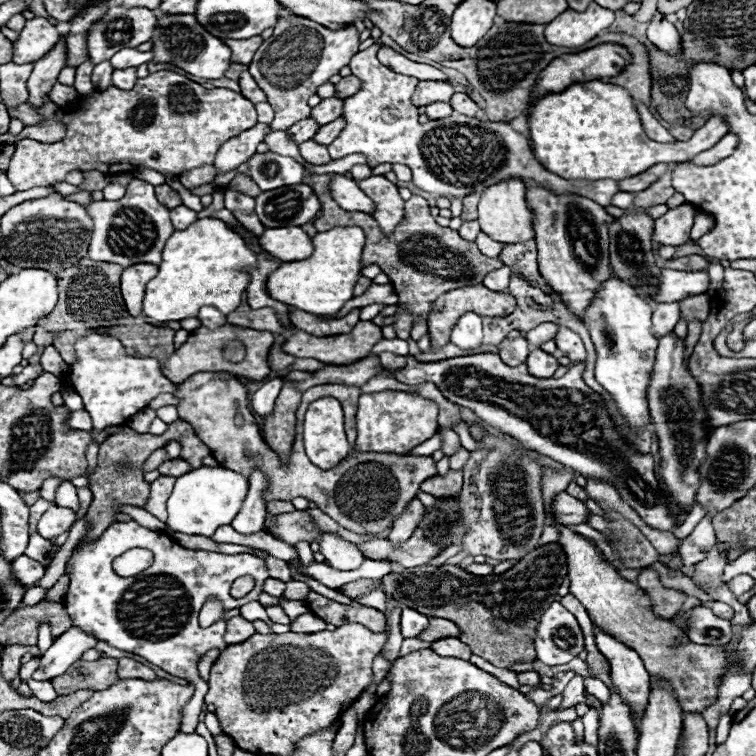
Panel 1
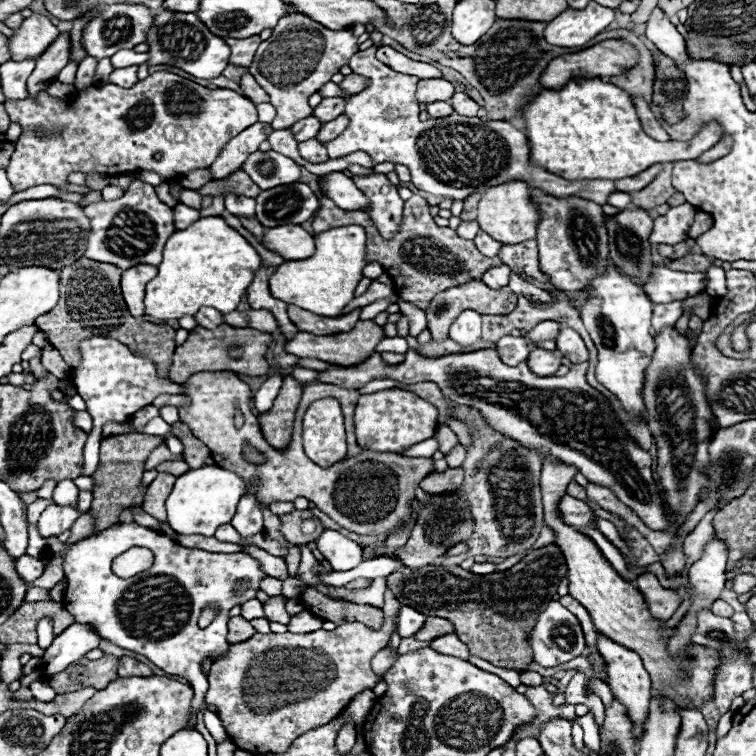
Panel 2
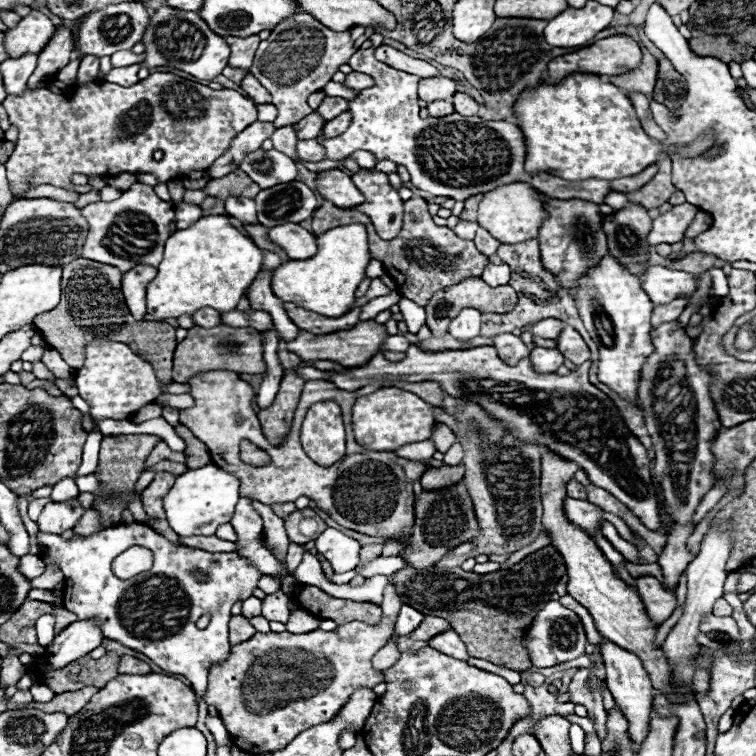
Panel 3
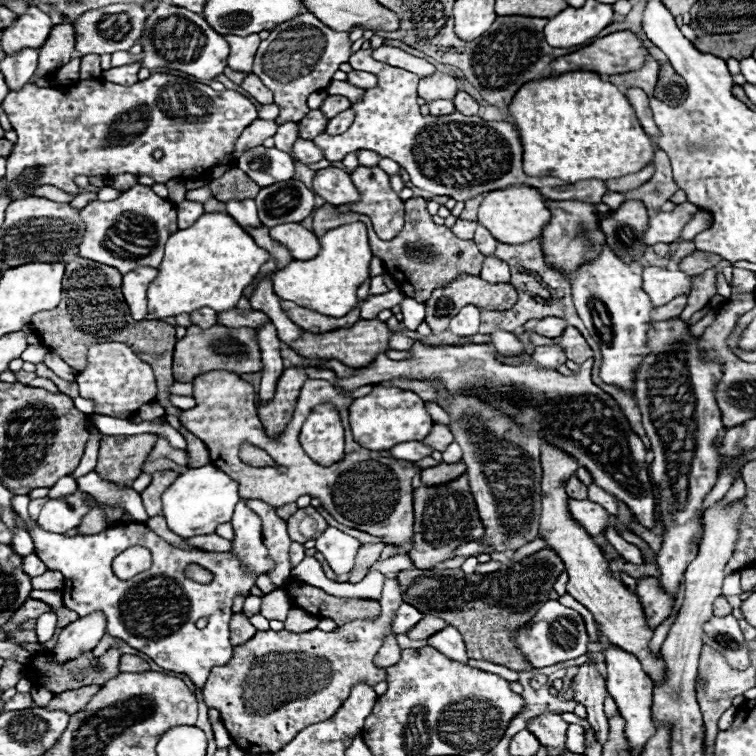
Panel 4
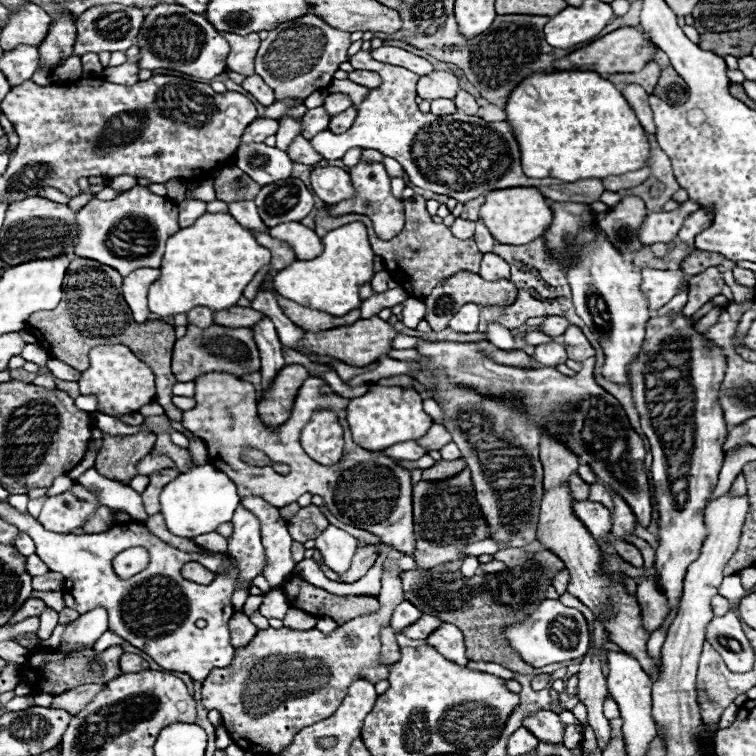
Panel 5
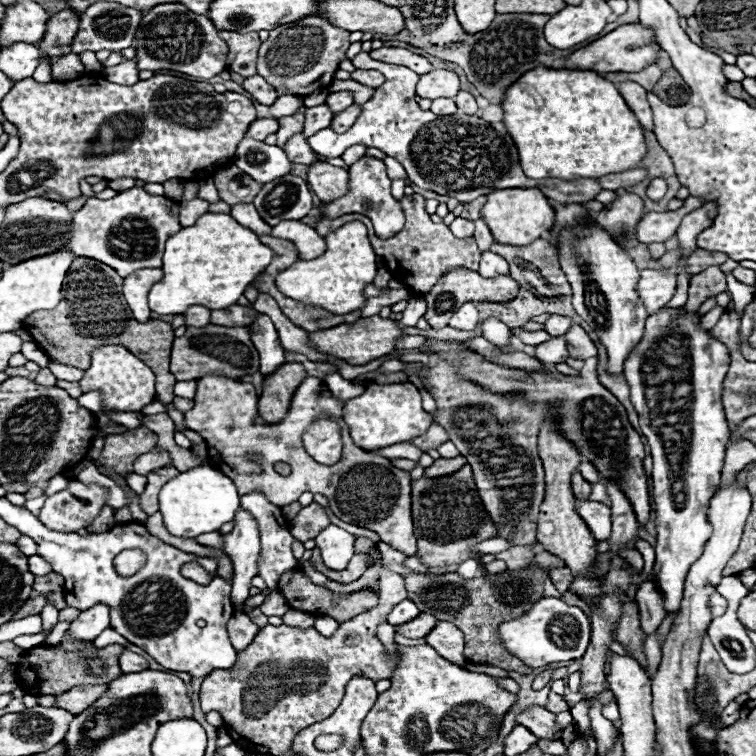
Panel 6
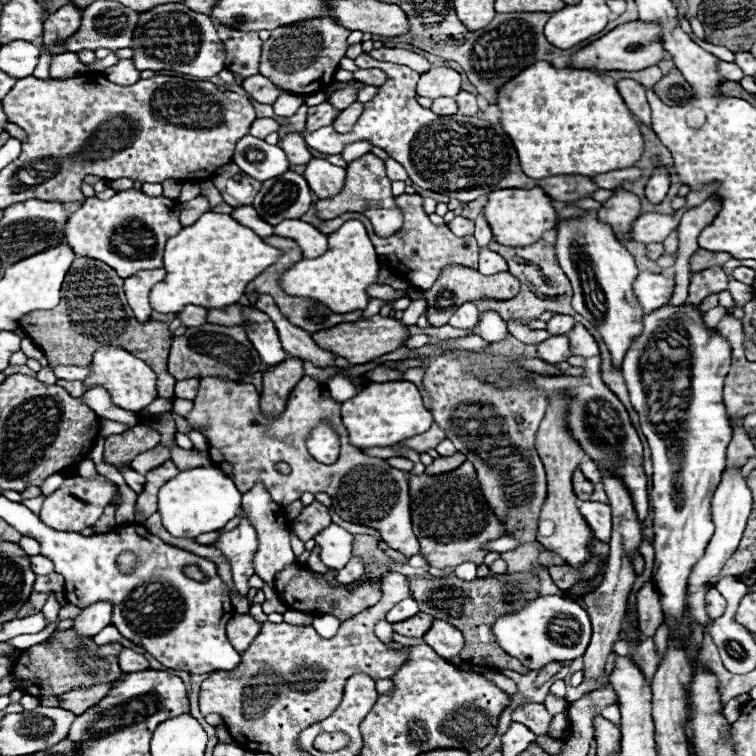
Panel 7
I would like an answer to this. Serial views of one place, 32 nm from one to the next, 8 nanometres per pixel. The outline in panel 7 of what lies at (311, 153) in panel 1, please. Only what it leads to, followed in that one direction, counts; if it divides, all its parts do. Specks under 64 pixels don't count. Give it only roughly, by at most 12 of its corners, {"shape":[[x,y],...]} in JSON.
{"shape":[[296,132],[280,140],[292,166],[312,158],[304,138]]}

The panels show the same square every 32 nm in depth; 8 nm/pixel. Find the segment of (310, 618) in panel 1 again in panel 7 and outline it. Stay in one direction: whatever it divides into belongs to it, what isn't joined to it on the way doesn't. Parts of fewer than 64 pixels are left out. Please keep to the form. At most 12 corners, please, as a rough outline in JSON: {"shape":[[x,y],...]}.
{"shape":[[286,610],[284,622],[306,626],[312,616],[298,610]]}

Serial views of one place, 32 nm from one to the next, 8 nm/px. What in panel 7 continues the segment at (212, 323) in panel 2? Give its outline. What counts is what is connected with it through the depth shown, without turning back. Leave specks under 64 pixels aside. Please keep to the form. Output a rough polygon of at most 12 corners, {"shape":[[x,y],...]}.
{"shape":[[188,304],[176,314],[182,326],[204,324],[208,310]]}

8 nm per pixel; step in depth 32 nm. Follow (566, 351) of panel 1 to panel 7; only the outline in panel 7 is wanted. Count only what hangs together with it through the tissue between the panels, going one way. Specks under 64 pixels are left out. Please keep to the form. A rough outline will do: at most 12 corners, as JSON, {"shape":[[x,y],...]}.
{"shape":[[582,324],[568,332],[572,354],[600,354],[598,342]]}

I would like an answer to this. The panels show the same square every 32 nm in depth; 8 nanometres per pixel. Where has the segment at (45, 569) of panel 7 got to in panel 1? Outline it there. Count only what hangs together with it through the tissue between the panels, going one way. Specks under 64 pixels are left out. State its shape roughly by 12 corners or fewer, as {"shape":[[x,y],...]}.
{"shape":[[20,556],[12,562],[14,578],[30,588],[44,576],[38,560]]}

